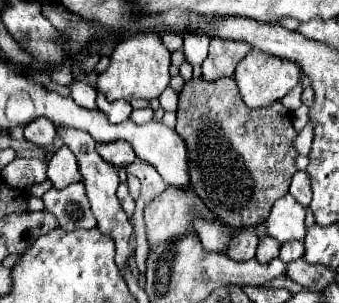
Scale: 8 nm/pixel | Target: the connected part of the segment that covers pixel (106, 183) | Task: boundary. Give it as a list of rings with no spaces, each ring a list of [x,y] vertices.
[[[58,127],[60,131],[60,137],[64,139],[64,143],[70,147],[70,151],[76,155],[78,159],[78,167],[80,167],[80,173],[82,173],[82,179],[84,179],[84,185],[86,185],[86,195],[90,199],[90,205],[92,205],[92,213],[98,221],[98,229],[112,235],[112,239],[116,241],[116,265],[120,271],[126,271],[130,269],[130,257],[134,253],[134,229],[132,229],[132,223],[130,219],[126,217],[126,213],[122,211],[118,199],[116,199],[116,187],[118,187],[118,171],[116,167],[108,165],[106,161],[100,159],[100,155],[96,153],[96,141],[86,135],[84,131],[66,131],[66,127]]]

